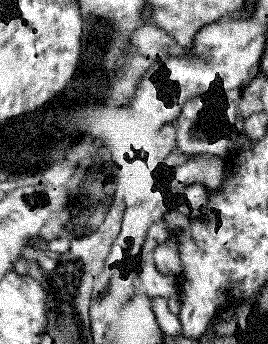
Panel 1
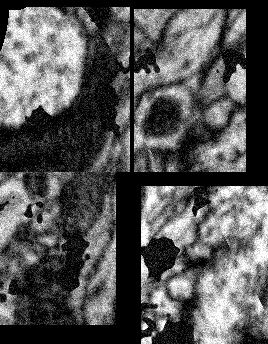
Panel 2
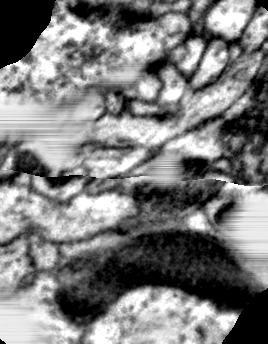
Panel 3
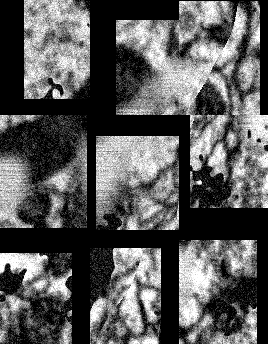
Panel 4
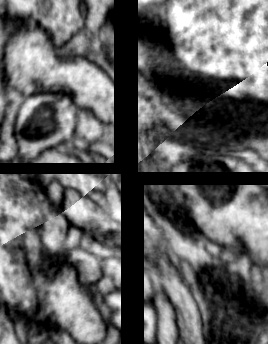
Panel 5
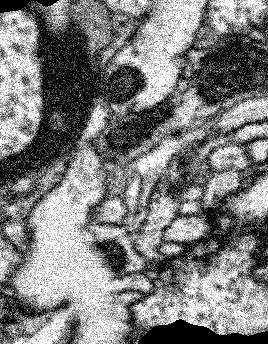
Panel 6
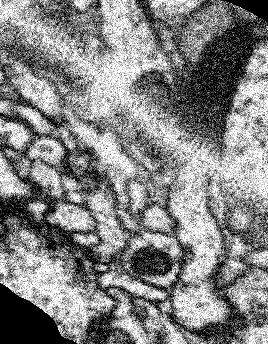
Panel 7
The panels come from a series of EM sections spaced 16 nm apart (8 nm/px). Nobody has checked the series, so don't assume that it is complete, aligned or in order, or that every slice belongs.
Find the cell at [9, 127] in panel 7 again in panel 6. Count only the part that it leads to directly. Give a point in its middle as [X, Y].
[261, 150]

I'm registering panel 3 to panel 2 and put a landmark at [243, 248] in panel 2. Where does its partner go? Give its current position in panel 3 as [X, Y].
[93, 43]

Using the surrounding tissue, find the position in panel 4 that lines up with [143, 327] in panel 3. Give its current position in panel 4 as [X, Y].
[56, 54]

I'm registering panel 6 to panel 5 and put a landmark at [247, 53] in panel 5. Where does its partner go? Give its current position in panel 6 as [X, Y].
[11, 75]

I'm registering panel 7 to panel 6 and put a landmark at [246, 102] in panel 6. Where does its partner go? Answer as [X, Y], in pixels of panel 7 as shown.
[48, 84]

